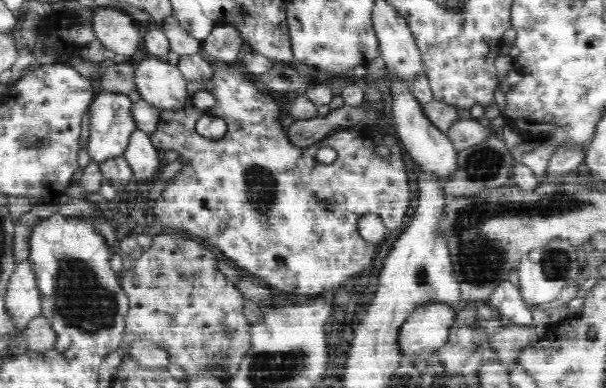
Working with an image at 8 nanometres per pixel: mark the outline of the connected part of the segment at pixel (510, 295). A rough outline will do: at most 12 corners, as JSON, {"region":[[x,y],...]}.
{"region":[[506,281],[485,300],[513,324],[533,326],[519,288]]}

